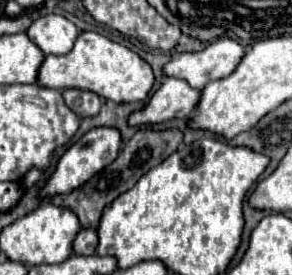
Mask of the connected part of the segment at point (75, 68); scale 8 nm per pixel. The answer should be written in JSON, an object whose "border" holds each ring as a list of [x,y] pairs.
{"border":[[[82,32],[72,52],[64,56],[46,56],[38,74],[40,86],[56,88],[56,90],[64,90],[64,88],[90,90],[112,102],[146,100],[154,82],[156,82],[154,72],[146,60],[142,60],[136,52],[128,50],[126,46],[112,42],[96,32]]]}

